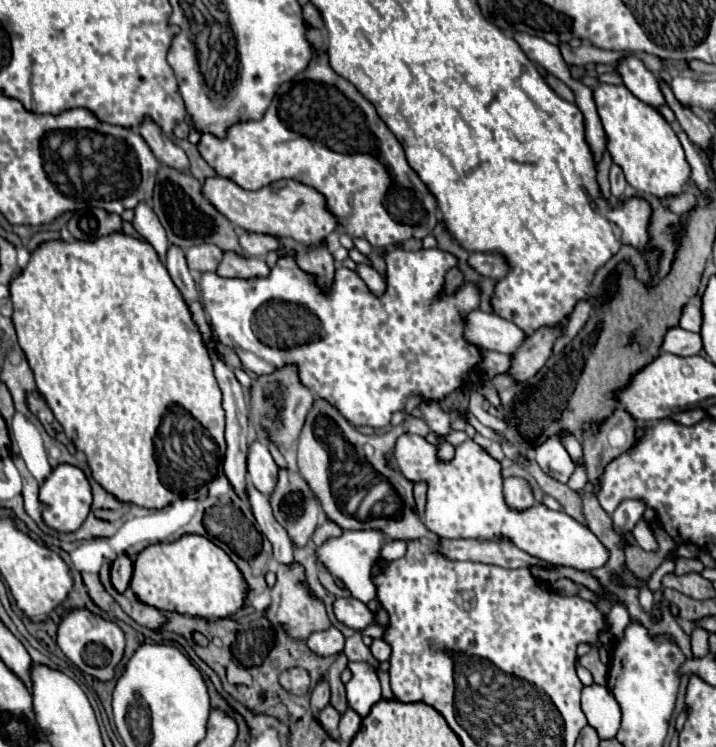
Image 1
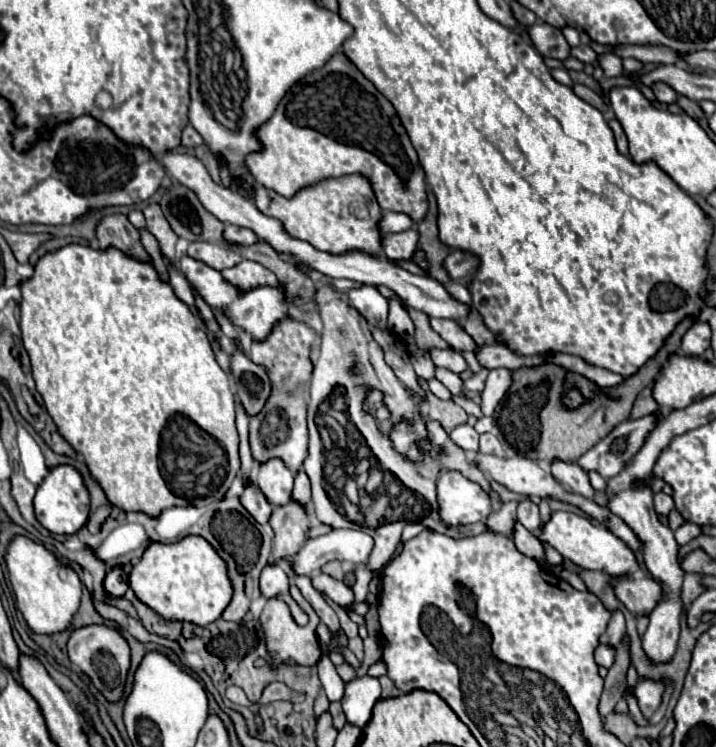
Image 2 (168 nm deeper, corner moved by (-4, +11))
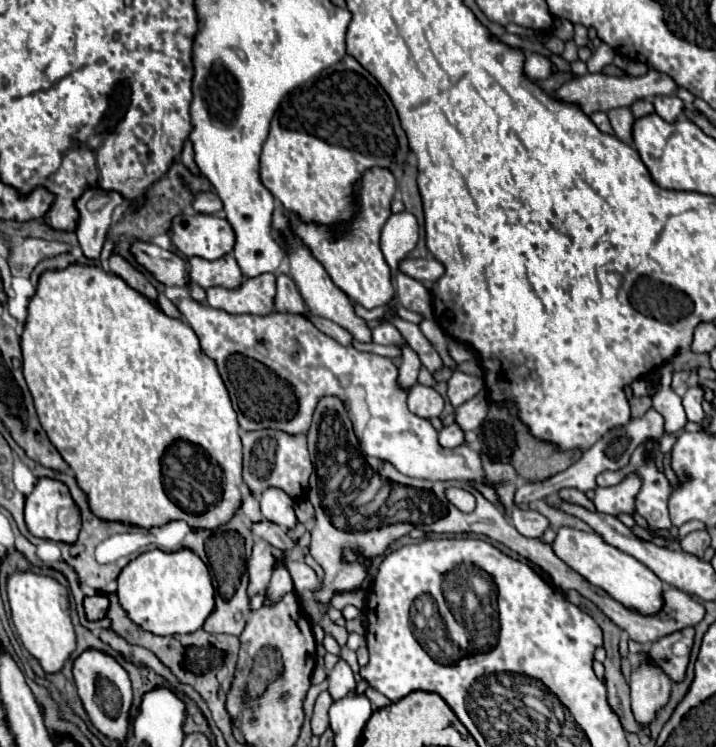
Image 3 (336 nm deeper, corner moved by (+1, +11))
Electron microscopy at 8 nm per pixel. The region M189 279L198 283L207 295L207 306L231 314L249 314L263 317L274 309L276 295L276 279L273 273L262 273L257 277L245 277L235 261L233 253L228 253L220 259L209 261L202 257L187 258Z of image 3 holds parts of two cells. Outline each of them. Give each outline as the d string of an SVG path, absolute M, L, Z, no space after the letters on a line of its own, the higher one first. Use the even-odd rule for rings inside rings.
M228 253L220 259L209 261L202 257L192 256L187 258L189 279L198 283L203 290L220 285L222 287L239 287L243 279L242 270L233 253Z
M262 273L257 277L243 276L239 287L217 285L205 290L207 306L231 314L249 314L263 317L274 309L276 279L273 273Z

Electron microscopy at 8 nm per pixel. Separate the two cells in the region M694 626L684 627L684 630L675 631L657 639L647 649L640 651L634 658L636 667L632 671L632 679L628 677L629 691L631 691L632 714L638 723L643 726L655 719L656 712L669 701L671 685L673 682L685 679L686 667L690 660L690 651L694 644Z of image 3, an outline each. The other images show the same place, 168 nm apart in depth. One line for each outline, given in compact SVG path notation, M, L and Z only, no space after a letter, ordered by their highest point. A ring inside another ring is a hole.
M694 626L684 627L684 630L665 635L647 647L650 658L670 676L673 682L685 679L690 651L694 644L694 630Z
M648 649L640 651L634 659L634 662L638 663L632 671L632 679L628 677L631 708L636 721L645 726L653 721L656 712L668 703L673 681L650 658Z

